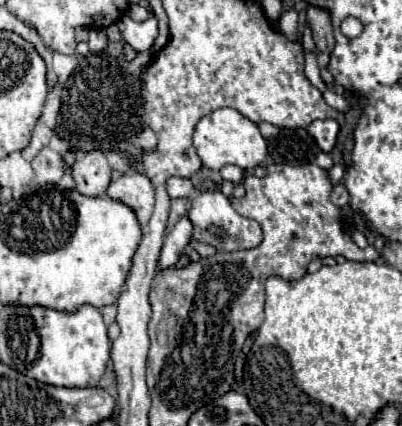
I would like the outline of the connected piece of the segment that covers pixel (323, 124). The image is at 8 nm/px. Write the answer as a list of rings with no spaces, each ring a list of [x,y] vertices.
[[[314,120],[308,126],[310,136],[316,140],[316,144],[320,146],[320,150],[330,152],[334,142],[336,142],[336,134],[338,134],[338,122],[336,120]]]

